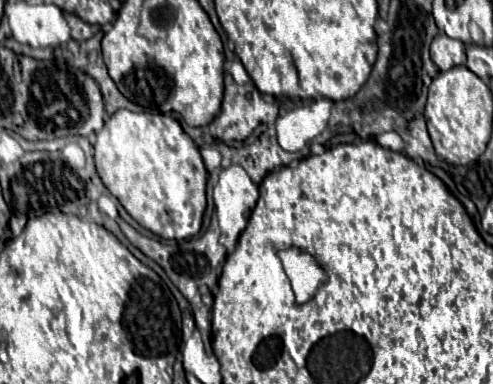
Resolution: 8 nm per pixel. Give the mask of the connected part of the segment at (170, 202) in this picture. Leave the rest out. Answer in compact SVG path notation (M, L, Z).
M120 109L112 117L105 117L102 129L88 139L94 147L98 177L136 223L162 239L186 239L192 237L194 211L196 233L200 231L202 207L206 209L206 181L202 181L202 171L184 171L184 179L182 167L188 167L188 163L190 167L202 167L204 161L196 143L176 119L160 111Z

